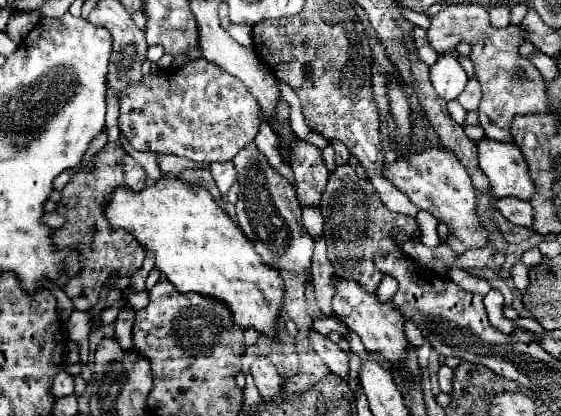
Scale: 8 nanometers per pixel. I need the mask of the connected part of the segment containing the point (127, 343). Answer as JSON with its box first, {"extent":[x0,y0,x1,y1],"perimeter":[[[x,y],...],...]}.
{"extent":[116,308,134,352],"perimeter":[[[126,308],[118,318],[116,318],[116,340],[122,346],[124,352],[132,352],[132,324],[134,324],[134,312]]]}

